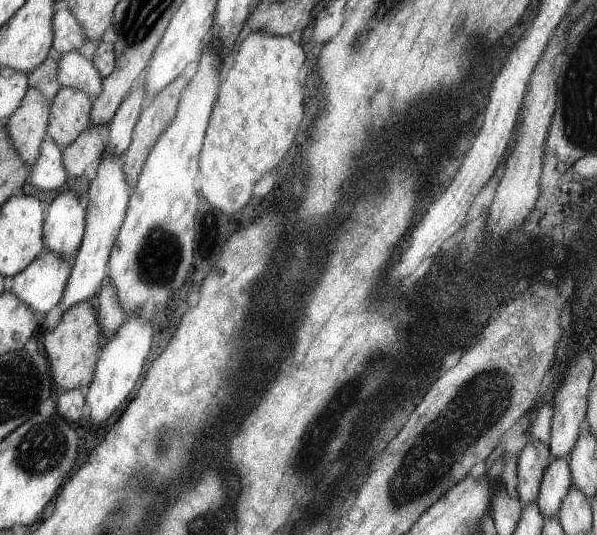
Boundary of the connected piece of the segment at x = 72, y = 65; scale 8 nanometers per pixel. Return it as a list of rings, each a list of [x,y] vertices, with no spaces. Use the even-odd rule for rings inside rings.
[[[76,51],[56,56],[61,86],[81,90],[96,100],[102,93],[102,78],[91,61]]]

